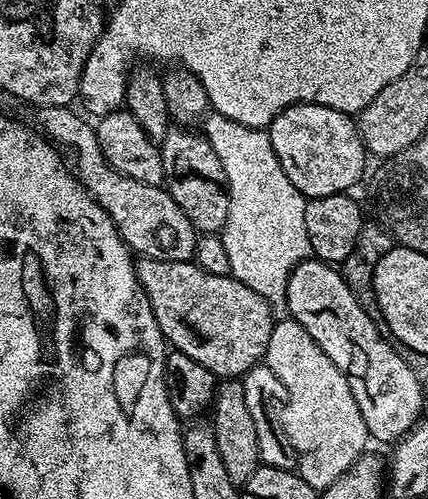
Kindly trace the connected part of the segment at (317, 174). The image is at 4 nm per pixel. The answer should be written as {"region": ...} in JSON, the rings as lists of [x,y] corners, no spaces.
{"region":[[[313,103],[290,105],[272,119],[269,132],[281,171],[289,175],[289,183],[308,199],[351,191],[362,179],[363,168],[369,162],[367,148],[359,138],[358,124],[333,107]]]}

